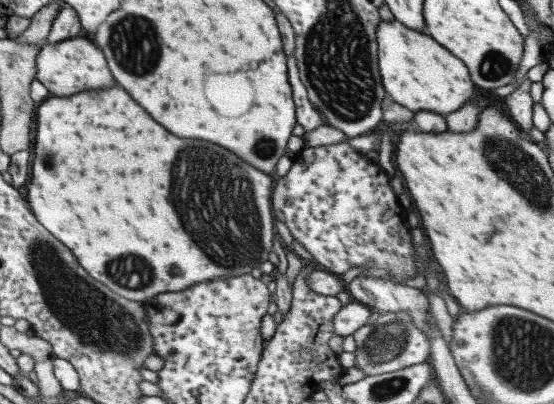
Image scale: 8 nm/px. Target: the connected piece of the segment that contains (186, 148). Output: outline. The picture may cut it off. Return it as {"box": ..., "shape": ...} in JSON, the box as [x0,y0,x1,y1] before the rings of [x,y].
{"box":[26,86,274,302],"shape":[[[112,86],[98,92],[80,92],[78,96],[48,96],[36,104],[36,132],[32,142],[32,166],[30,166],[30,184],[26,188],[26,200],[35,219],[60,242],[78,260],[78,264],[100,284],[110,288],[122,298],[136,302],[153,299],[163,292],[178,292],[192,283],[205,283],[216,279],[227,279],[239,274],[250,274],[252,268],[258,268],[267,260],[272,250],[274,234],[273,214],[271,211],[271,192],[274,175],[258,172],[250,164],[238,160],[238,156],[218,148],[216,144],[204,140],[186,140],[170,136],[160,124],[156,124],[122,88]]]}

